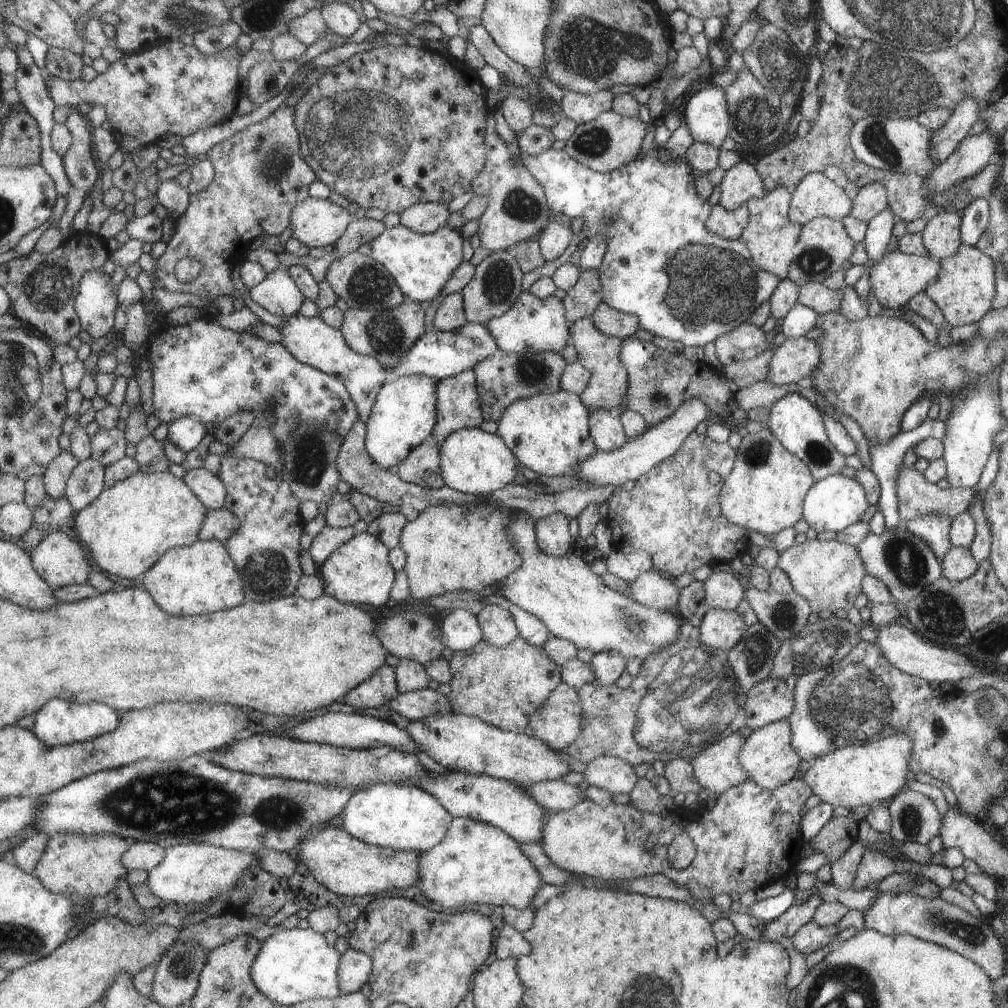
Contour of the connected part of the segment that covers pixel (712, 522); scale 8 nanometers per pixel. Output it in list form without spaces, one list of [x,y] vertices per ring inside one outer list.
[[[691,431],[678,450],[668,459],[651,467],[629,485],[616,488],[606,500],[607,524],[611,533],[613,551],[625,554],[645,551],[652,557],[652,566],[671,579],[683,573],[691,573],[700,566],[729,563],[740,556],[747,546],[747,530],[731,524],[721,513],[719,494],[724,479],[735,464],[735,450],[725,441],[716,443],[704,435]]]

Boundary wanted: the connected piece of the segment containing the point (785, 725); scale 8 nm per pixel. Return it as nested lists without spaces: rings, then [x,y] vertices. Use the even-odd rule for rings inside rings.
[[[787,719],[773,721],[752,731],[739,752],[740,764],[748,773],[748,779],[762,789],[771,790],[793,778],[800,755],[792,748],[791,740],[791,725]]]

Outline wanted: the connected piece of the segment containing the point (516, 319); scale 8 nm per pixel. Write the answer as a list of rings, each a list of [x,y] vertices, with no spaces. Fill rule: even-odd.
[[[521,291],[516,302],[503,315],[493,317],[484,324],[496,339],[496,348],[508,353],[542,353],[551,351],[560,353],[567,344],[567,317],[563,300],[554,295],[546,299],[533,296],[529,291]]]

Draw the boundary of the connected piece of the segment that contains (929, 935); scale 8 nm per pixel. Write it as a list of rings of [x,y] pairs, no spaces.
[[[877,890],[873,904],[863,913],[865,929],[891,936],[908,934],[939,944],[980,965],[992,981],[1003,976],[1007,960],[1006,951],[999,943],[999,936],[991,929],[991,925],[985,924],[979,917],[973,917],[959,906],[943,901],[940,897],[926,899],[913,891],[893,894]]]

